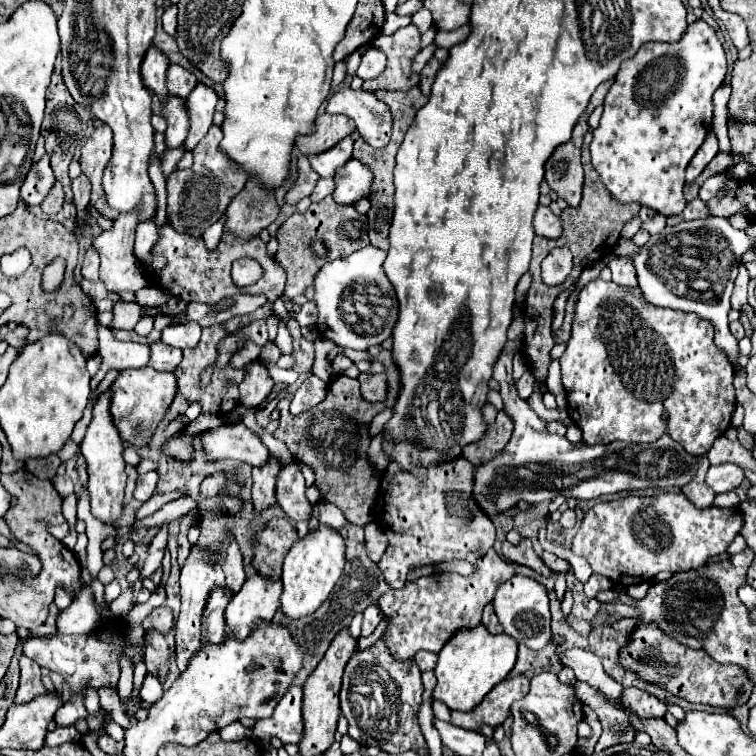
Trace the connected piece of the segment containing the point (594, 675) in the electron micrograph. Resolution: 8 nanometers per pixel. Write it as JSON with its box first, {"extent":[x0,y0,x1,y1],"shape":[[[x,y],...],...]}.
{"extent":[558,650,622,698],"shape":[[[566,650],[564,654],[558,654],[558,660],[572,668],[578,680],[598,688],[608,698],[618,698],[622,694],[622,686],[606,676],[600,660],[590,650]]]}

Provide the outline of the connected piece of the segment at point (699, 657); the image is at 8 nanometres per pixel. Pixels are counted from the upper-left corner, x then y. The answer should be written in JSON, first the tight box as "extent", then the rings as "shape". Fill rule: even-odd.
{"extent":[620,622,752,708],"shape":[[[644,622],[636,624],[626,646],[620,650],[620,666],[624,670],[636,672],[640,680],[656,684],[672,696],[696,704],[720,708],[740,706],[748,700],[752,692],[752,682],[748,680],[746,672],[736,664],[718,664],[716,660],[704,656],[704,652],[688,650],[686,646],[680,646],[674,638],[668,638],[658,626],[648,626]]]}

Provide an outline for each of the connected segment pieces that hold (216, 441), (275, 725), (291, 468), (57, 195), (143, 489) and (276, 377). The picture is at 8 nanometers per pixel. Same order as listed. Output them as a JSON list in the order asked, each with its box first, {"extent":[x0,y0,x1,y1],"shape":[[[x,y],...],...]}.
[{"extent":[200,424,268,466],"shape":[[[244,424],[206,430],[200,440],[206,460],[232,458],[252,466],[262,466],[262,462],[268,460],[268,448]]]},{"extent":[252,686,304,744],"shape":[[[290,686],[284,698],[278,702],[274,714],[268,720],[256,720],[252,732],[258,740],[264,744],[270,742],[270,738],[278,738],[282,744],[298,744],[302,738],[304,722],[302,722],[302,688]]]},{"extent":[276,460,312,522],"shape":[[[298,460],[282,468],[276,484],[276,498],[288,518],[296,522],[312,518],[312,504],[306,498],[306,484]]]},{"extent":[40,182,64,216],"shape":[[[56,182],[54,188],[52,188],[52,192],[50,192],[50,194],[46,196],[46,200],[40,204],[40,208],[42,208],[44,214],[52,216],[52,214],[60,212],[62,206],[64,206],[64,190],[62,190],[62,184]]]},{"extent":[134,472,158,502],"shape":[[[148,472],[148,474],[144,474],[144,476],[138,476],[134,498],[140,500],[140,502],[146,502],[146,500],[154,494],[156,484],[158,484],[158,474],[156,474],[156,472]]]},{"extent":[267,365,299,385],"shape":[[[271,365],[267,369],[275,384],[284,383],[291,385],[299,376],[296,372],[292,370],[281,369],[277,365]]]}]

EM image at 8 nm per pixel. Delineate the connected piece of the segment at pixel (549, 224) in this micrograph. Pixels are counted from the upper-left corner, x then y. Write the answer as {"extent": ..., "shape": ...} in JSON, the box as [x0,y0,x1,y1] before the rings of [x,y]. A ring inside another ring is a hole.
{"extent":[534,206,562,240],"shape":[[[538,206],[536,216],[534,216],[534,228],[536,228],[538,236],[552,238],[552,240],[560,238],[560,234],[562,234],[562,222],[558,216],[554,216],[550,212],[548,206]]]}

